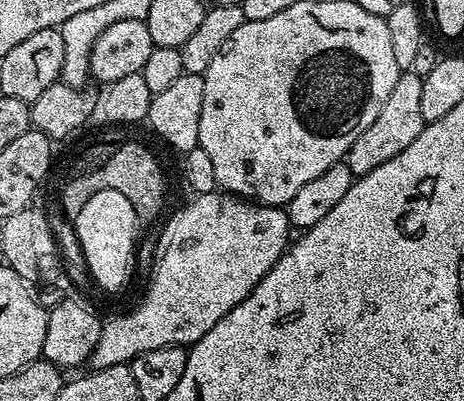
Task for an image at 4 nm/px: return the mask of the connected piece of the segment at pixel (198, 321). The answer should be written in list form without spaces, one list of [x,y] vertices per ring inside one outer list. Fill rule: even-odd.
[[[226,191],[200,193],[191,200],[195,201],[189,202],[184,209],[177,210],[167,222],[165,222],[166,220],[162,222],[162,225],[164,224],[163,230],[160,231],[159,242],[155,245],[155,266],[151,269],[151,282],[147,285],[147,294],[144,295],[143,302],[136,309],[131,309],[128,313],[113,318],[112,321],[110,319],[104,320],[101,337],[97,339],[97,345],[91,352],[89,360],[91,369],[125,365],[137,355],[141,355],[141,351],[155,351],[157,347],[169,347],[170,345],[190,347],[194,345],[197,339],[201,339],[201,335],[205,335],[205,331],[209,331],[209,327],[213,327],[213,323],[217,323],[217,319],[221,319],[229,311],[233,311],[233,307],[237,307],[237,303],[241,303],[241,299],[248,297],[253,291],[253,287],[257,287],[257,283],[273,267],[275,260],[288,248],[287,229],[289,230],[289,222],[286,212],[282,208],[273,205],[261,205],[242,197],[236,197]]]

